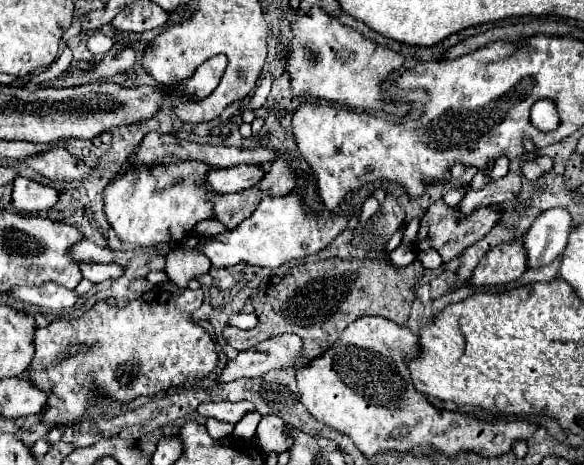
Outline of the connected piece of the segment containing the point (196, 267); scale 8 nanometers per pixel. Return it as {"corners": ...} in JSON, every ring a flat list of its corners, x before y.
{"corners":[[170,251,166,255,164,271,168,275,168,281,180,289,186,289,190,279,198,279,210,271,210,261,196,251]]}

